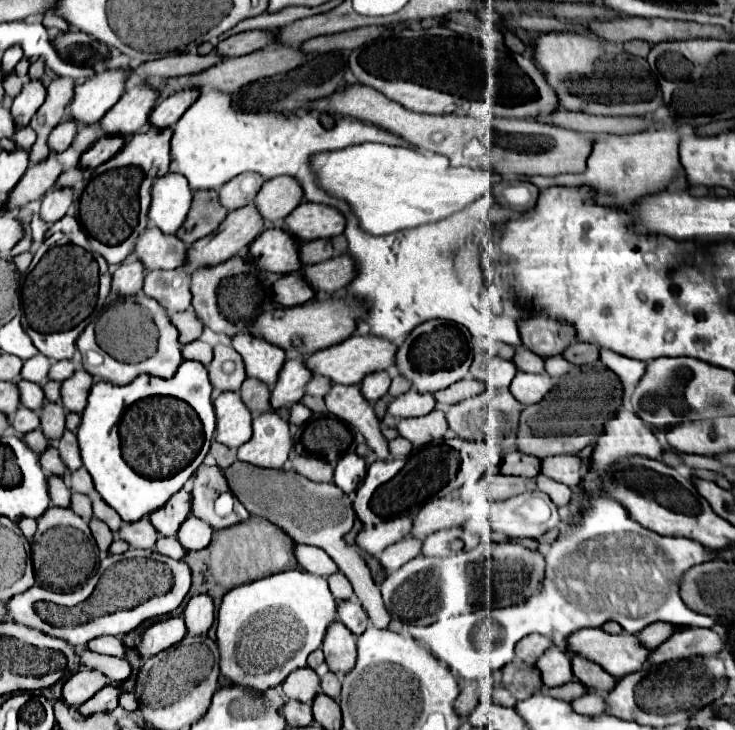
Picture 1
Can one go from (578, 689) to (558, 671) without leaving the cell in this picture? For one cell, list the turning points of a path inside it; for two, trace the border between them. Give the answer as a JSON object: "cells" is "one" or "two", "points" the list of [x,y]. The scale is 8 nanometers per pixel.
{"cells":"two","points":[[543,687],[560,687],[561,685],[566,685],[567,683],[574,681],[575,679]]}

